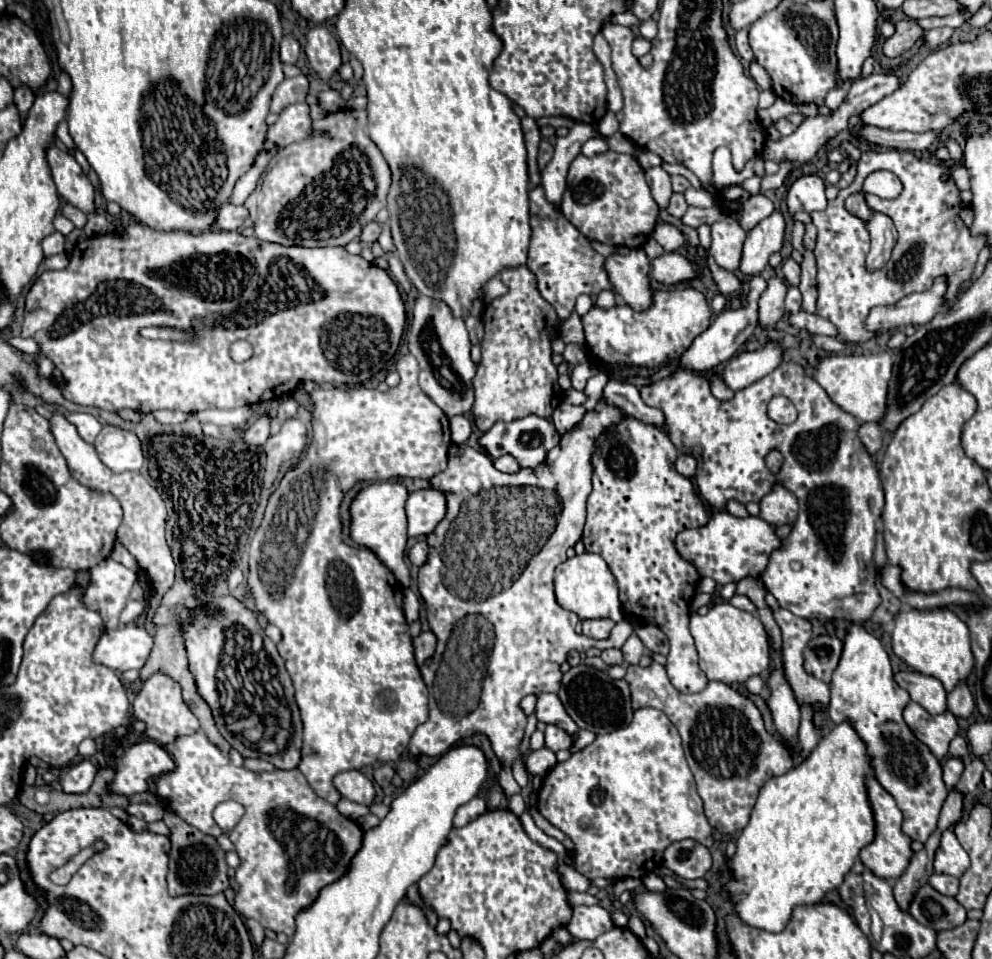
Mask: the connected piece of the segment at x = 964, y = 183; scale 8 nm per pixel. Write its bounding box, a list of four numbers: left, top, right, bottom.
[952,167,970,191]

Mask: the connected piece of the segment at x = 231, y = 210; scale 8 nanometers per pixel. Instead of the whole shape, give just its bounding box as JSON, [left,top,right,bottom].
[214,203,248,231]

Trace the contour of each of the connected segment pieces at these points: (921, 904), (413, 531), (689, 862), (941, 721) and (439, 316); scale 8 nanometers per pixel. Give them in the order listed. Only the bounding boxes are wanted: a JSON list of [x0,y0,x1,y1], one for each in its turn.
[[910,885,966,931],[406,489,446,537],[662,839,712,879],[904,701,958,761],[408,295,476,415]]

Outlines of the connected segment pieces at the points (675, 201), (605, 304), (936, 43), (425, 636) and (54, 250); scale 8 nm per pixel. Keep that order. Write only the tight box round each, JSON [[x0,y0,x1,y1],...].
[[666,193,688,217],[596,291,616,309],[924,27,952,49],[413,631,436,667],[42,233,64,257]]

